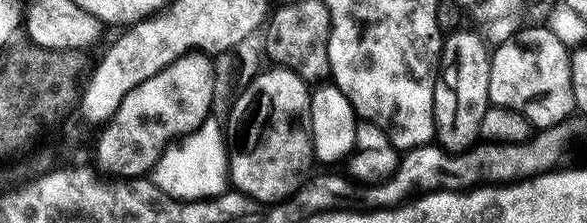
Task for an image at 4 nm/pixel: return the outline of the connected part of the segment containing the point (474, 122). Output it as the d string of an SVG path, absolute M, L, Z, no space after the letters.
M477 29L454 30L445 35L442 44L440 77L435 84L434 122L437 145L446 151L466 151L479 141L481 121L490 103L489 78L482 78L482 72L450 72L458 70L458 54L483 54L488 49L488 42Z

